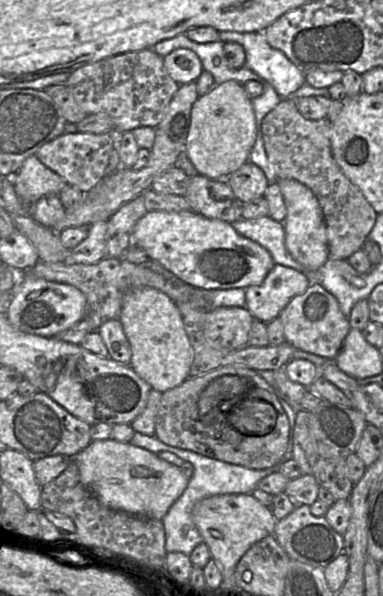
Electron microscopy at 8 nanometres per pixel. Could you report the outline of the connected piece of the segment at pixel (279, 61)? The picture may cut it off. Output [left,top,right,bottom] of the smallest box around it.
[219,32,306,98]

